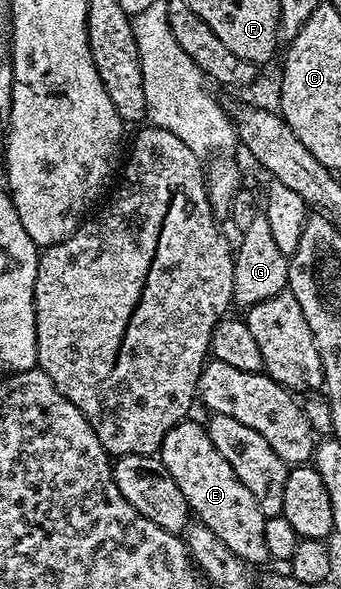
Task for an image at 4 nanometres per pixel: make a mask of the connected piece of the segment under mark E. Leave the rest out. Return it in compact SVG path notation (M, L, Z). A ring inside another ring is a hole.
M194 419L181 421L174 425L168 435L164 435L164 443L160 456L166 473L176 479L176 487L184 491L184 499L188 499L191 514L201 524L208 526L212 535L228 547L238 558L251 566L257 567L263 561L271 560L268 546L264 543L264 523L267 517L260 511L252 491L236 479L236 471L212 447L212 439L206 433L205 424L197 425Z

